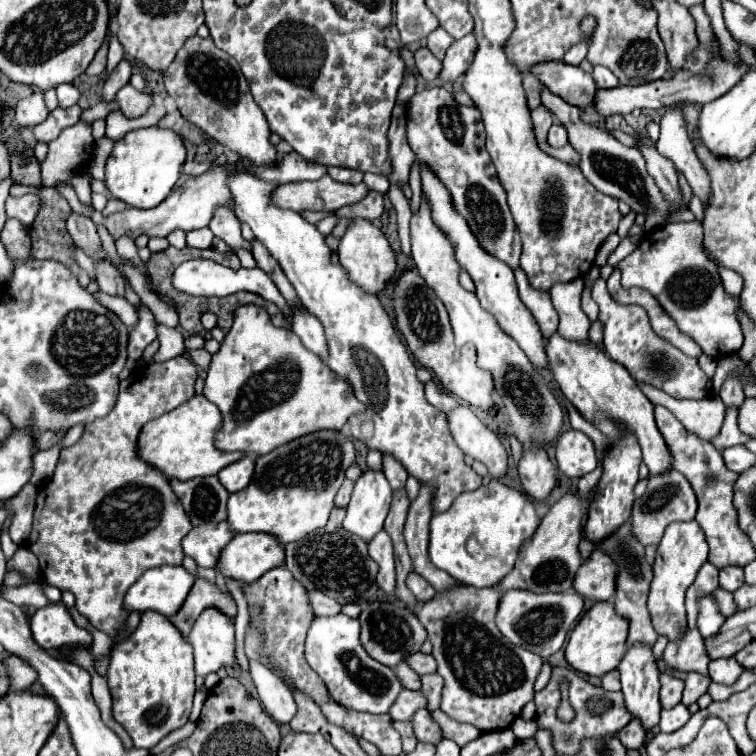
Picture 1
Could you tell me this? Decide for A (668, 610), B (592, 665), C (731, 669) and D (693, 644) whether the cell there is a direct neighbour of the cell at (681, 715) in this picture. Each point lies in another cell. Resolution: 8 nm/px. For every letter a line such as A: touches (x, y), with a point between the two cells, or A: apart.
A: apart
B: apart
C: apart
D: apart

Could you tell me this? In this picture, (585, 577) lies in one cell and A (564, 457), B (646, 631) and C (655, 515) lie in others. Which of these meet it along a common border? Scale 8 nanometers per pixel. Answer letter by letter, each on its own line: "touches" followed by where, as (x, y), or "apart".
A: apart
B: touches (614, 569)
C: apart

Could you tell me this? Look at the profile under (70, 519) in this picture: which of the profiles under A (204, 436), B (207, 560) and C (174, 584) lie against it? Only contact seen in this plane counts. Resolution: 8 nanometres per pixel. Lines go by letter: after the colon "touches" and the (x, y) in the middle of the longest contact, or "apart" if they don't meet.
A: touches (141, 430)
B: touches (183, 538)
C: touches (139, 578)

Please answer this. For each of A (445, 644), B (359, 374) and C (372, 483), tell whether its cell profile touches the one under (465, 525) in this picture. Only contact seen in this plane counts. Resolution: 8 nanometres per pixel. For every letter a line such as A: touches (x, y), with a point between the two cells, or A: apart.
A: touches (477, 587)
B: touches (456, 497)
C: apart

